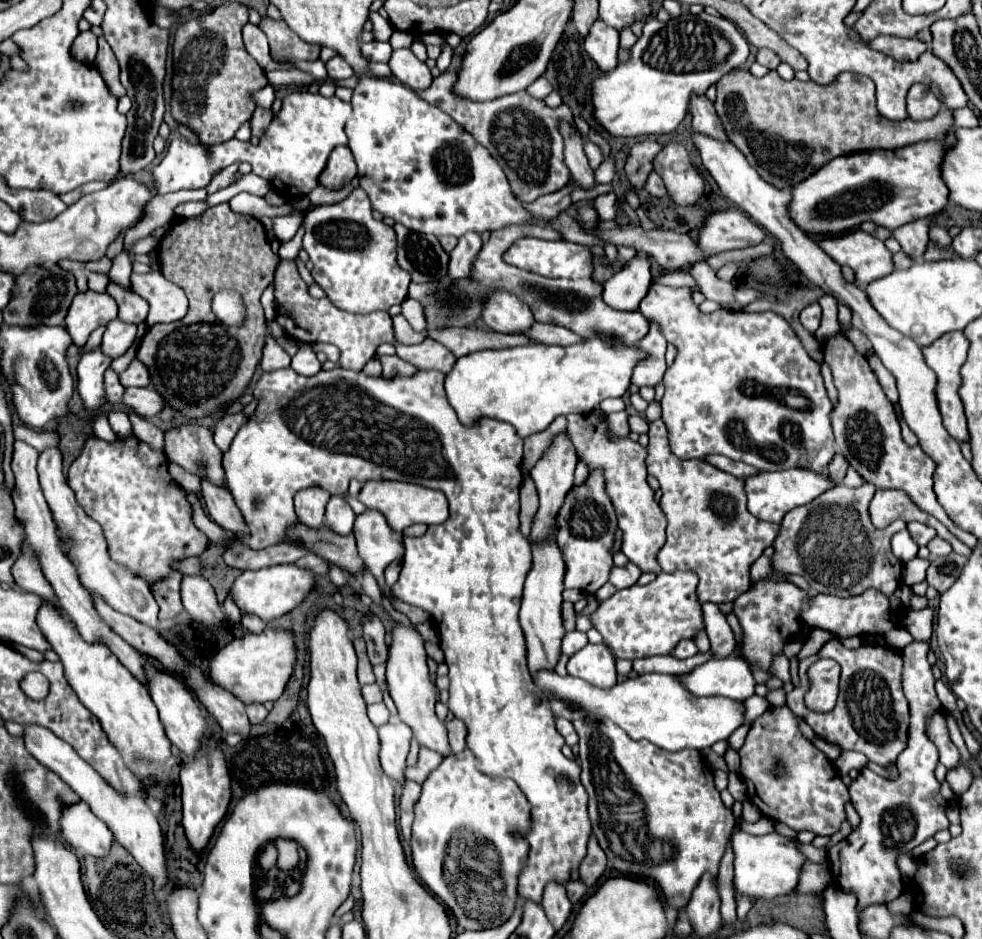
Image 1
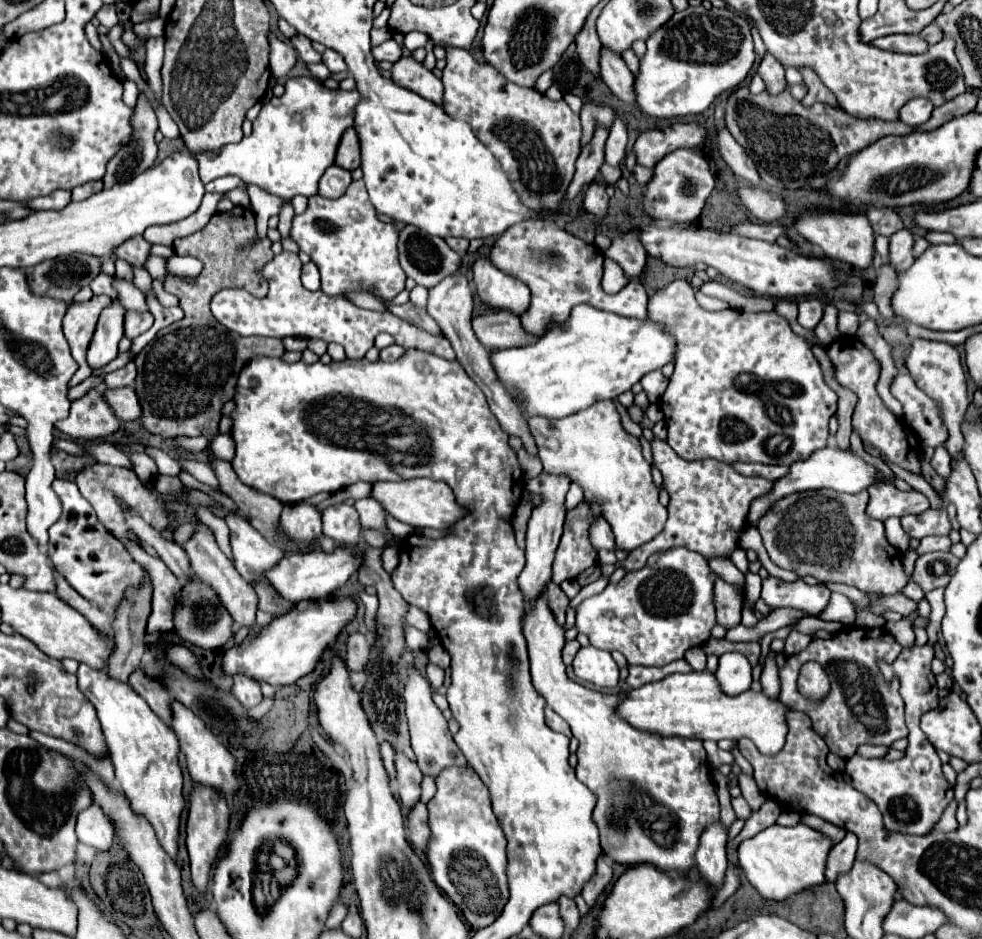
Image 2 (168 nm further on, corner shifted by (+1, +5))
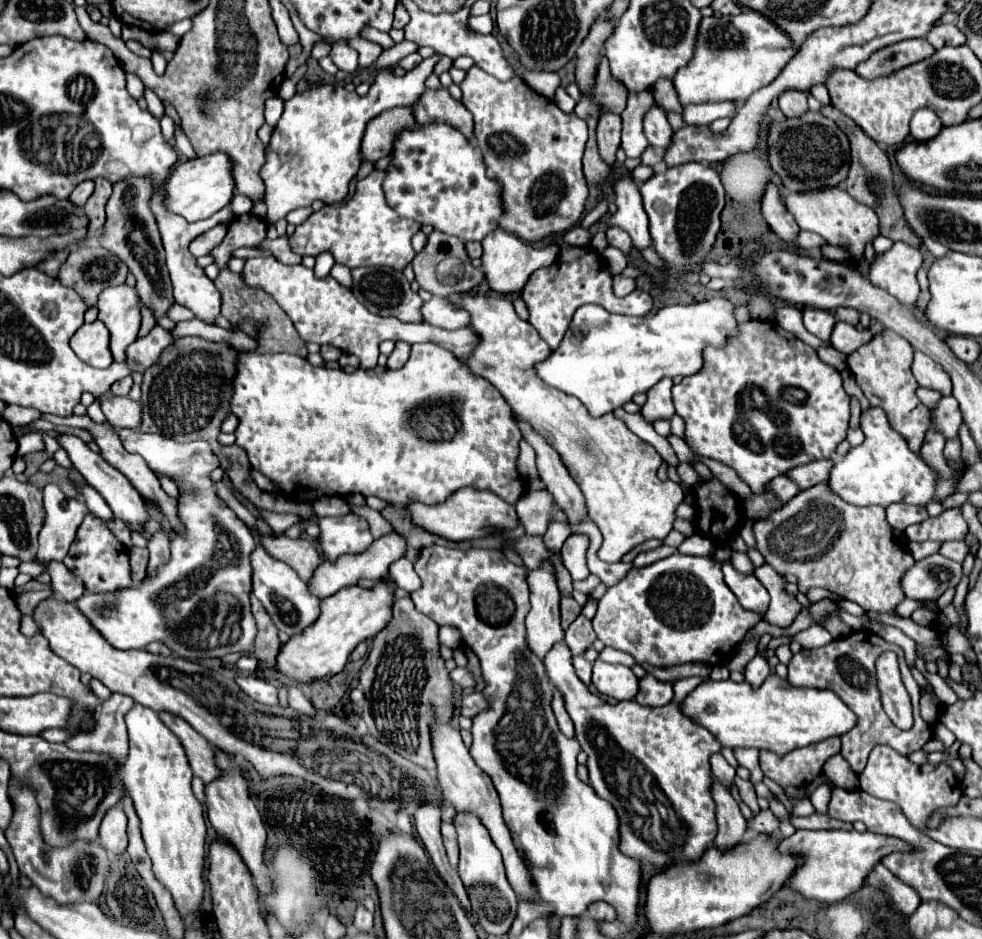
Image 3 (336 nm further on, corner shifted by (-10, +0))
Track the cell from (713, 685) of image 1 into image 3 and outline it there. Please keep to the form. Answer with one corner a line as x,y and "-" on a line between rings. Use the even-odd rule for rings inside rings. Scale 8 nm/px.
756,655
744,669
744,681
752,685
752,689
758,689
758,685
764,683
764,679
770,675
770,667
764,657

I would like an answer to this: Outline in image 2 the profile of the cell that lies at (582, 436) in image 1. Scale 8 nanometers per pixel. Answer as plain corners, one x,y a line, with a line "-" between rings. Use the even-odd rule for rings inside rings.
601,400
601,404
593,404
585,412
561,420
531,416
527,424
537,440
545,472
567,476
583,488
585,500
599,506
621,550
631,552
663,530
667,508
659,504
659,488
653,484
651,464
641,454
639,438
625,432
611,400

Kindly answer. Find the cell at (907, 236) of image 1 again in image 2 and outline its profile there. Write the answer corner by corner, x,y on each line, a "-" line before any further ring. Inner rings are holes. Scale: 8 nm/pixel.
899,230
889,238
889,264
895,272
905,272
913,264
913,236
909,230

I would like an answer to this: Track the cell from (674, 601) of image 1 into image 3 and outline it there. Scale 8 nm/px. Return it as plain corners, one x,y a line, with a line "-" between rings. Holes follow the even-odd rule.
674,553
666,559
660,559
642,569
630,569
628,575
614,587
610,587
604,597
598,601
598,611
592,619
592,627
596,637
614,649
630,653
638,665
652,665
652,667
672,667
682,663
708,663
720,665
726,663
736,645
742,641
746,631
754,627
762,615
746,611
738,605
734,593
726,587
722,579
720,563
710,557
692,557

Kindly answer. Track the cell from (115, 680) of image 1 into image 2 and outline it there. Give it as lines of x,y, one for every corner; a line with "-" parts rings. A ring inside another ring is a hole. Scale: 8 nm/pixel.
81,664
77,670
79,688
87,700
95,706
111,762
115,766
115,778
121,792
129,800
129,806
137,816
143,816
153,826
157,840
165,852
177,860
179,852
179,822
185,808
183,798
183,774
179,768
179,742
171,728
165,728
153,710
133,692
129,684
109,680
107,672
93,672
93,668

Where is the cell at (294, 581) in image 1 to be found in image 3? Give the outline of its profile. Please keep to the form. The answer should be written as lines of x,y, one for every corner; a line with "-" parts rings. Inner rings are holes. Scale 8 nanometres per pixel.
390,533
390,535
384,535
380,539
376,539
364,553
354,553
354,555
344,555
344,557
338,557
334,561
330,559
322,559
322,563
314,569
310,581
308,581
308,591
318,597
318,599
324,599
324,597
330,597
334,595
336,591
340,591
342,587
350,587
350,585
358,585
360,579
372,579
372,581
378,581
382,577
386,577
388,573
388,567
392,561
404,557
406,553
406,541
404,537
400,537
398,533

